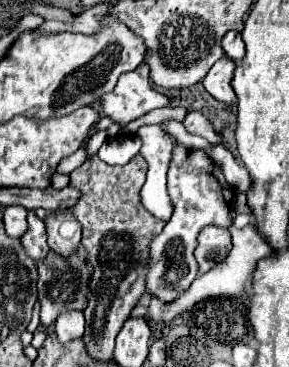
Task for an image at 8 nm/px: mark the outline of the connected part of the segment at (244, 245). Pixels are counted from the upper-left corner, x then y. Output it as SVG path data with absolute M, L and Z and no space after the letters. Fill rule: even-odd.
M231 209L232 224L229 227L229 232L232 237L232 248L231 252L227 254L227 258L217 264L213 270L209 270L207 274L199 276L193 280L191 288L187 292L183 292L175 302L171 304L163 304L159 302L157 298L149 298L149 312L151 312L151 322L171 322L175 316L179 316L181 312L189 310L191 306L195 306L197 302L205 300L205 298L217 298L217 296L235 296L235 294L241 294L247 286L249 286L249 280L253 276L253 270L255 270L255 264L261 260L261 258L267 258L271 256L273 250L269 250L267 242L261 238L261 234L255 230L253 224L247 224L245 228L237 230L234 226L234 219L236 212Z

